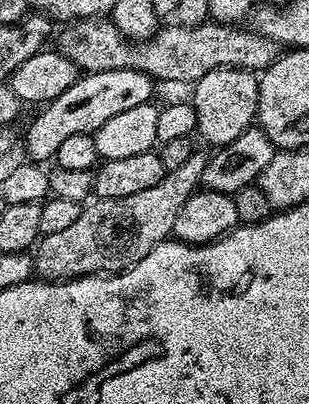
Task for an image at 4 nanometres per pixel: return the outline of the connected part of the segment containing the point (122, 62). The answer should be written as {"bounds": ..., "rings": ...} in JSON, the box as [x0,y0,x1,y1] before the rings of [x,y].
{"bounds":[56,17,284,83],"rings":[[[87,17],[80,21],[71,21],[65,26],[66,29],[58,37],[58,45],[56,45],[57,52],[62,53],[68,59],[72,59],[72,63],[77,65],[82,73],[99,73],[100,71],[116,71],[117,69],[135,69],[141,73],[148,74],[149,77],[153,77],[155,82],[162,83],[162,81],[187,81],[187,83],[193,83],[200,80],[204,75],[208,75],[208,71],[216,71],[217,69],[248,69],[251,71],[261,71],[269,67],[277,57],[282,56],[284,49],[283,46],[279,45],[277,41],[268,39],[264,35],[255,33],[253,31],[247,31],[238,29],[242,27],[235,27],[230,23],[207,23],[205,25],[197,25],[196,27],[184,27],[177,23],[170,23],[170,26],[159,28],[157,33],[153,33],[147,41],[131,41],[130,38],[125,37],[122,32],[118,29],[118,26],[109,19],[99,19],[96,17]]]}

